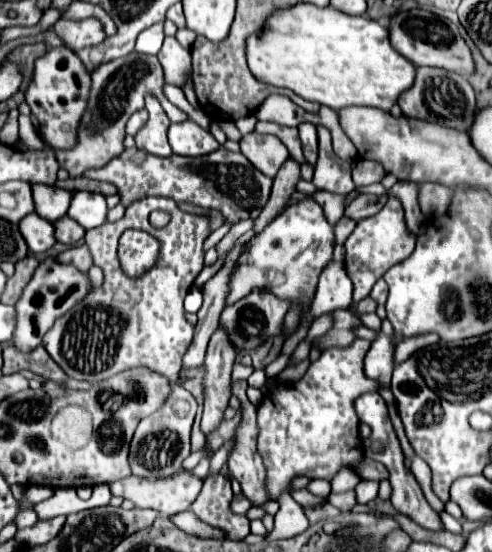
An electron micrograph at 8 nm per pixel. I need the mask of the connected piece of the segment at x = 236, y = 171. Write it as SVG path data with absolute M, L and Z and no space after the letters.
M137 148L123 150L123 154L111 158L101 168L85 170L87 178L107 180L119 188L123 194L121 204L129 206L133 200L143 196L167 196L175 202L191 202L201 208L217 208L223 212L227 222L239 222L245 218L257 218L261 208L267 204L273 180L261 174L241 152L233 154L219 148L207 156L199 158L159 158Z

